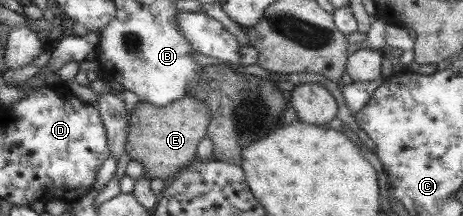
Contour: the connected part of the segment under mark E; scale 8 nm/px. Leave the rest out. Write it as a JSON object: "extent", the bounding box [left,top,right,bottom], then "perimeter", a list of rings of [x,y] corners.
{"extent":[124,96,210,182],"perimeter":[[[193,96],[178,98],[165,106],[138,101],[128,112],[128,130],[124,151],[130,160],[143,166],[145,178],[160,178],[165,182],[197,160],[199,139],[210,124],[210,109],[201,99]]]}

